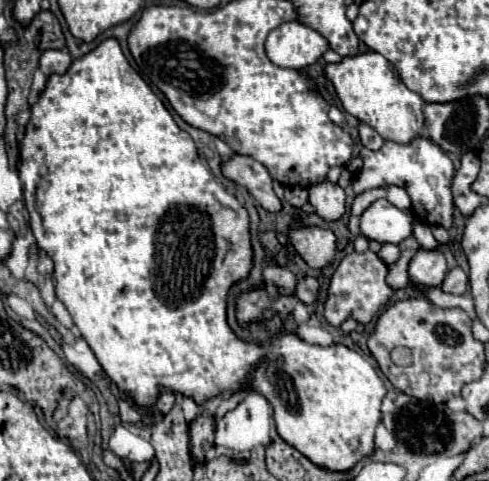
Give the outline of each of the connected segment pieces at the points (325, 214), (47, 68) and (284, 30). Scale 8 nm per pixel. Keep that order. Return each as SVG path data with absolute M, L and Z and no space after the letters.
M323 180L309 188L309 204L325 220L337 220L345 212L345 192L337 184Z
M45 50L39 60L39 70L45 76L63 74L63 72L67 72L69 66L71 66L71 56L65 50Z
M285 22L269 32L265 52L275 66L305 68L327 50L327 40L299 22Z

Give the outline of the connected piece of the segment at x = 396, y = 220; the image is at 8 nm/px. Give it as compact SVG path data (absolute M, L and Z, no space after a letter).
M387 198L375 200L363 214L359 222L359 230L365 238L375 242L391 242L399 244L403 242L413 228L411 214L401 212L395 208Z

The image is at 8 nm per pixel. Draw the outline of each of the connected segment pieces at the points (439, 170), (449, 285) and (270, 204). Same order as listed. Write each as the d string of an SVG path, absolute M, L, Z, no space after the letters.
M413 138L409 144L385 142L377 152L367 148L359 154L363 158L363 170L353 178L355 194L361 194L369 188L385 188L385 186L403 186L411 198L411 212L419 222L427 222L429 226L449 228L453 222L453 196L451 196L451 180L453 180L453 162L449 156L427 138Z
M459 266L449 270L443 284L441 284L441 290L447 294L463 294L465 288L467 288L467 276Z
M233 154L229 160L223 160L221 172L227 180L243 186L249 190L249 194L257 200L261 208L267 212L279 212L281 200L273 194L271 188L271 176L263 164L253 160L251 156Z

